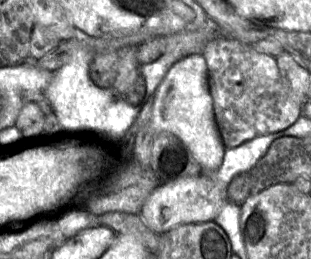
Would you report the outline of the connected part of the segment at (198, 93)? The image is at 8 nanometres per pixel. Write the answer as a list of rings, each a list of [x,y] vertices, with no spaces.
[[[201,54],[178,60],[160,82],[155,91],[150,128],[153,136],[160,132],[176,135],[202,167],[216,170],[222,165],[226,148],[215,120],[207,63]]]

